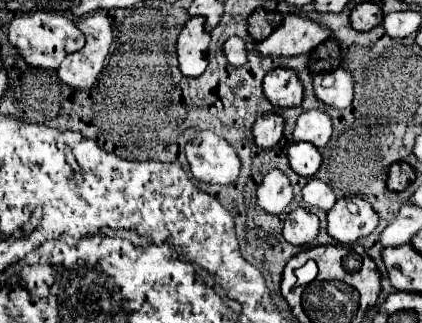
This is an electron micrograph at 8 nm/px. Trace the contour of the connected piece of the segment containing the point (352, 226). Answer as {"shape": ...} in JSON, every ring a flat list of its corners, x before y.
{"shape":[[344,197,328,211,328,235,340,245,350,245,360,237,366,237,378,225,378,215,364,203,364,199]]}

